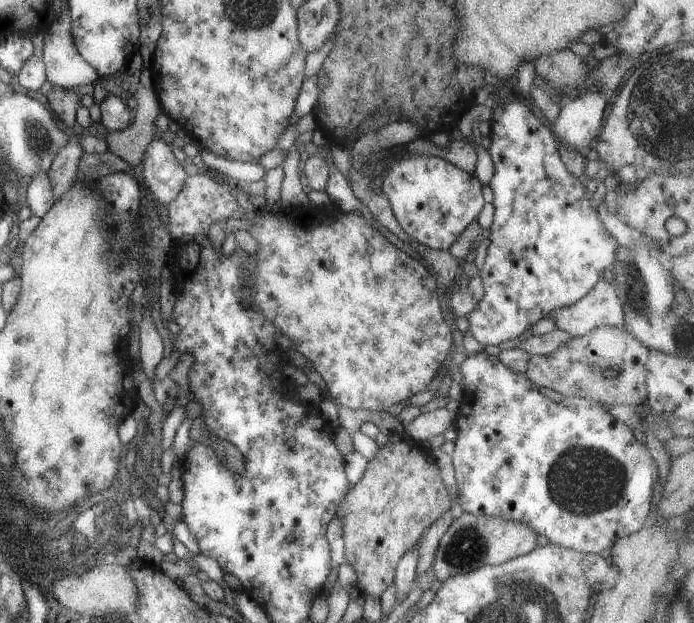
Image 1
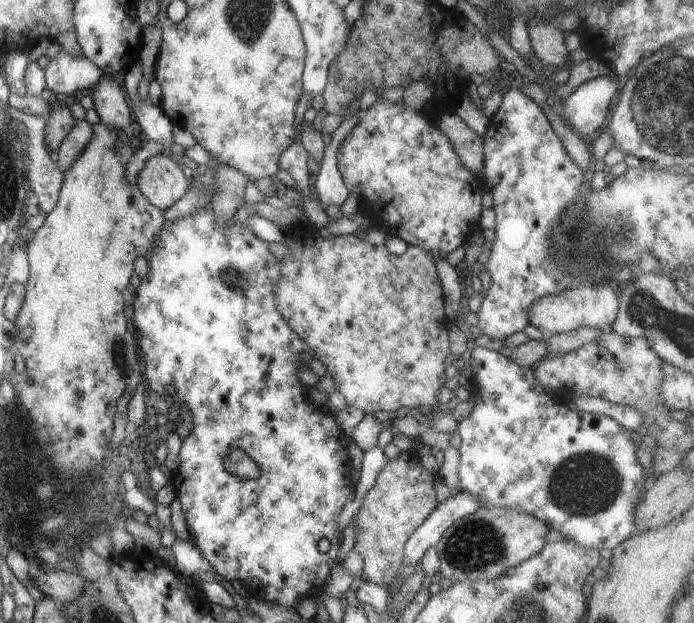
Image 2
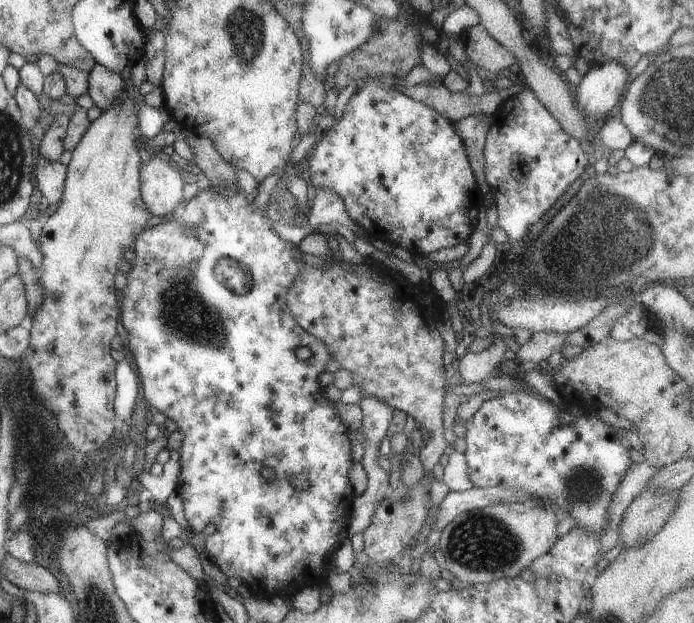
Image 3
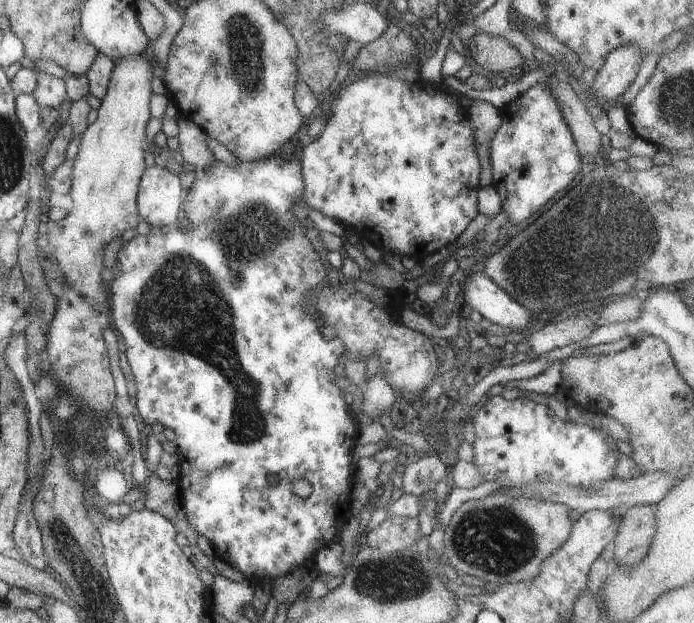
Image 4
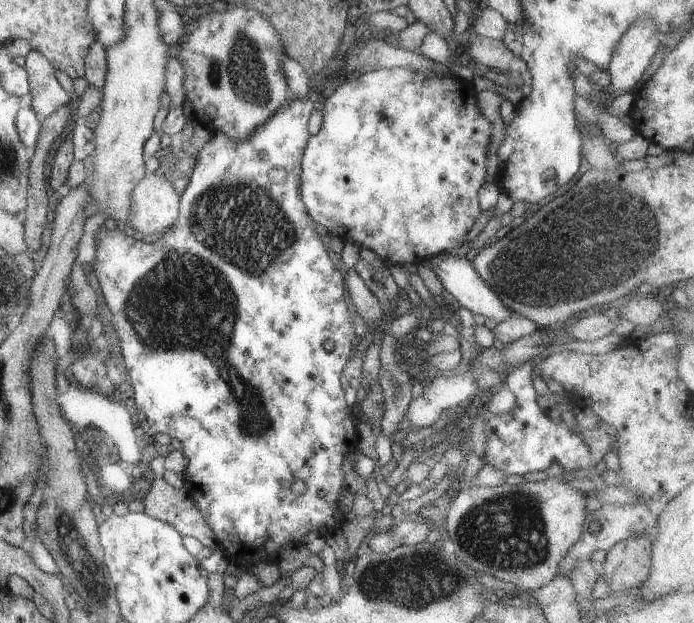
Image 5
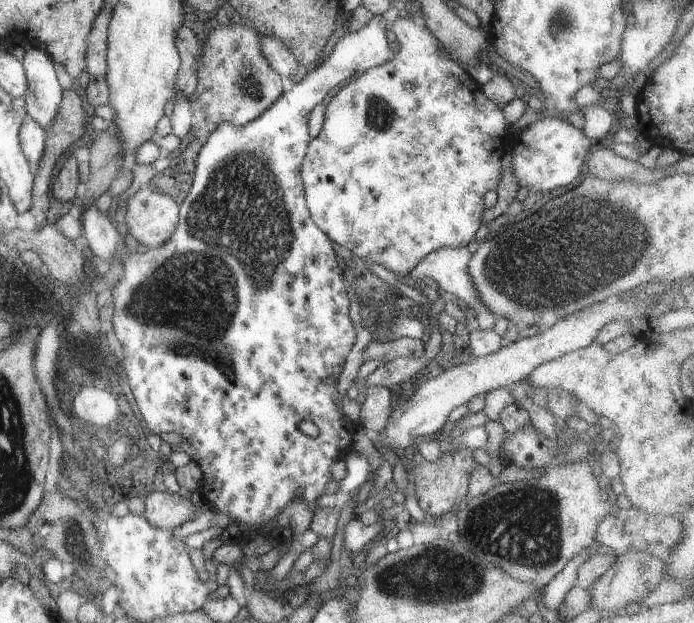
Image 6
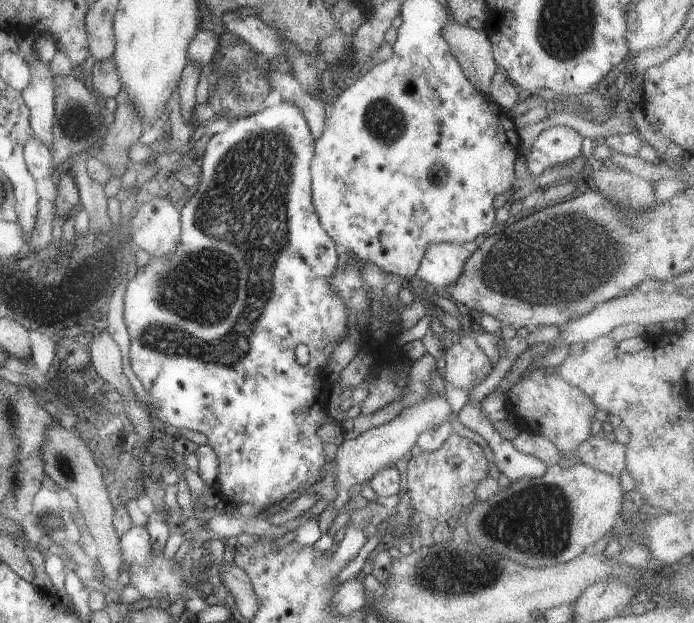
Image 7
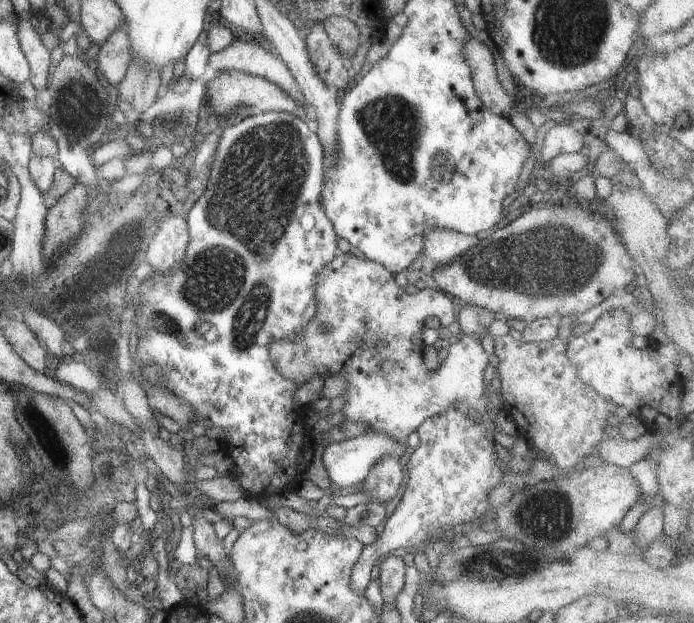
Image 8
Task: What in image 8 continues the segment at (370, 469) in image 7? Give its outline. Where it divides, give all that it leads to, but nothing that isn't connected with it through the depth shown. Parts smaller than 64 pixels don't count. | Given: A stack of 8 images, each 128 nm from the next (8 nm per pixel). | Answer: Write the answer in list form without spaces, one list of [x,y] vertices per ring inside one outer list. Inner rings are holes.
[[[367,432],[325,445],[322,449],[320,466],[325,469],[330,481],[341,486],[341,488],[352,484],[359,485],[362,478],[367,474],[368,468],[371,468],[377,459],[391,456],[398,460],[406,446],[406,441],[395,441],[391,437],[379,433]]]

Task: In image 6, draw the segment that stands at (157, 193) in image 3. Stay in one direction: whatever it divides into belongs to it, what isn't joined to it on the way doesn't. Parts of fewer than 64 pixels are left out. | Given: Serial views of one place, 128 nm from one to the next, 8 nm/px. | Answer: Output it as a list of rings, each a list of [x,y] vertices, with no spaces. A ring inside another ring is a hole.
[[[151,184],[141,185],[127,199],[124,222],[126,232],[147,248],[165,242],[176,227],[178,205],[169,196],[157,194]]]

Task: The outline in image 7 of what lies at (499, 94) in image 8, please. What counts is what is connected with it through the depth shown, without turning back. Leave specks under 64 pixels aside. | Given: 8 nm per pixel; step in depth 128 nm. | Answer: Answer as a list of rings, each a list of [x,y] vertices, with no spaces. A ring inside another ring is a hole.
[[[447,21],[441,31],[450,51],[461,67],[465,78],[478,93],[489,99],[488,86],[492,79],[496,62],[490,51],[490,42],[484,30],[475,30],[459,24],[459,21]]]

